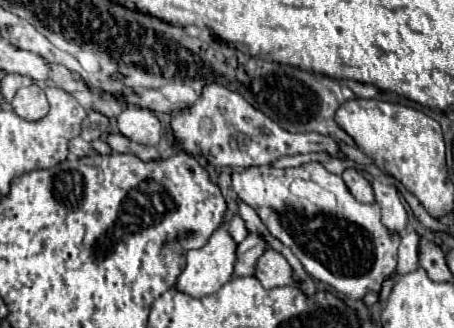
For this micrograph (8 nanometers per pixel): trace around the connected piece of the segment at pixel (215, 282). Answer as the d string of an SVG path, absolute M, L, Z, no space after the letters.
M225 224L219 226L217 232L213 232L213 236L209 238L209 242L205 246L201 246L199 250L187 252L187 264L185 264L183 272L177 276L175 288L193 298L203 298L203 296L217 292L225 282L231 280L233 264L235 264L235 248L237 248L237 244L227 234L227 226Z

